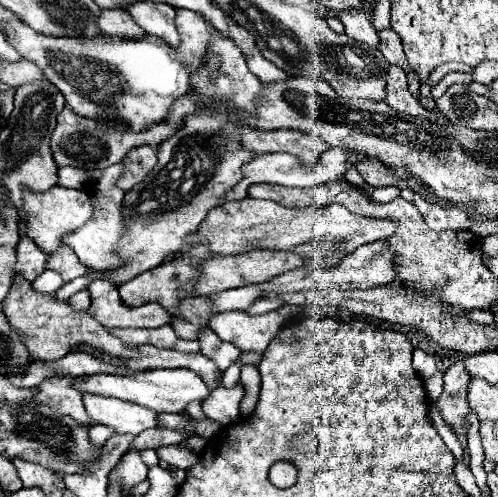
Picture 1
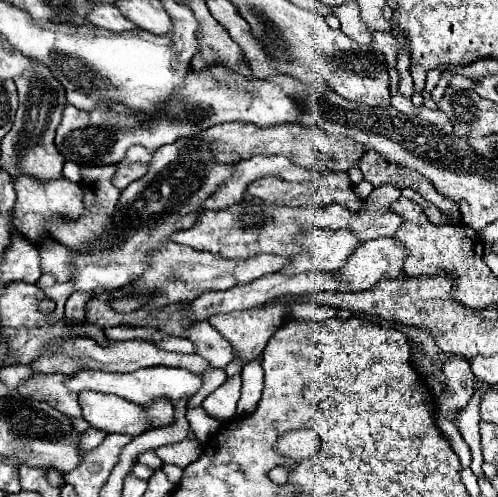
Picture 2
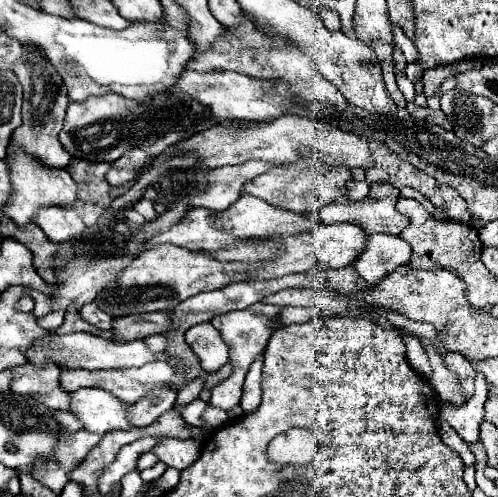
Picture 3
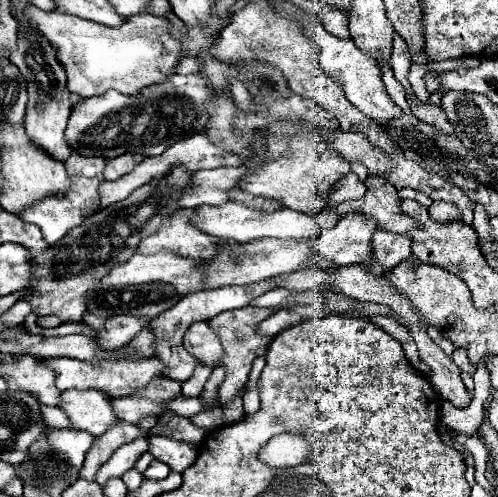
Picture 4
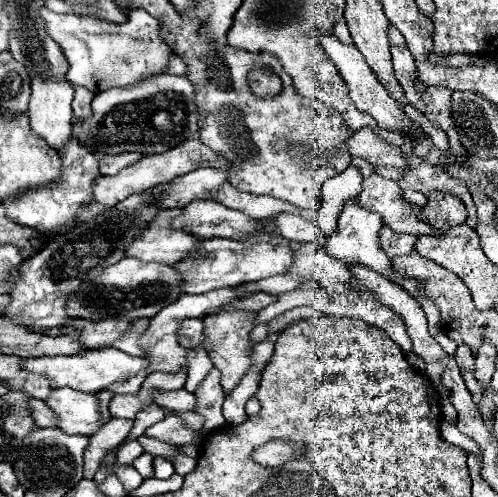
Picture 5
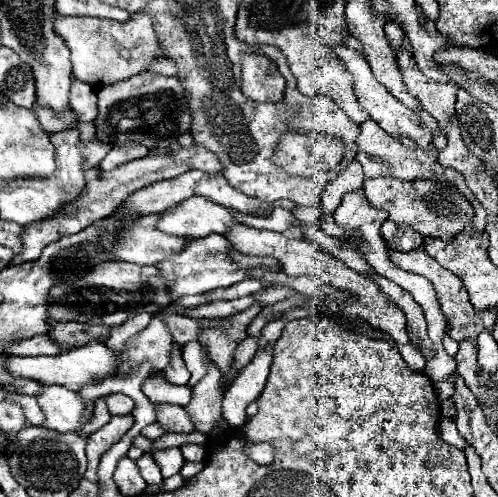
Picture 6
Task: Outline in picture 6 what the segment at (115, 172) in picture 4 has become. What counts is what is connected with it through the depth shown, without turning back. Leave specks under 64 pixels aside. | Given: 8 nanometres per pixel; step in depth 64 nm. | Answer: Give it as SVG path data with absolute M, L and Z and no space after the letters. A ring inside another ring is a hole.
M124 146L124 148L112 148L108 152L108 156L100 162L100 170L108 172L114 170L126 162L132 162L136 158L144 158L148 154L148 150L144 150L144 146Z

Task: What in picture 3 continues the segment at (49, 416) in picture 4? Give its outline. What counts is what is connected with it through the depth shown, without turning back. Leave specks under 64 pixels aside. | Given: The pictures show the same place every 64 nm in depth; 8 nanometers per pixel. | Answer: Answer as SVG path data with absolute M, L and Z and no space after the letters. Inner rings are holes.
M56 412L54 414L56 416L56 420L60 420L60 424L64 426L64 428L68 428L70 432L78 432L80 428L84 428L84 426L80 426L80 420L76 420L76 416L72 416L72 412Z

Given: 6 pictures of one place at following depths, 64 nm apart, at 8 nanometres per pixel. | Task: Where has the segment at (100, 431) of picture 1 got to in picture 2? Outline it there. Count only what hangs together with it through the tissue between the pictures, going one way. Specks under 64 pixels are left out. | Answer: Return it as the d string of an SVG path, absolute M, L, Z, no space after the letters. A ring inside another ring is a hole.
M88 428L88 430L82 434L82 438L80 438L82 450L94 450L96 446L102 444L102 440L106 438L106 434L108 434L108 432L100 432L100 430L96 430L96 428Z

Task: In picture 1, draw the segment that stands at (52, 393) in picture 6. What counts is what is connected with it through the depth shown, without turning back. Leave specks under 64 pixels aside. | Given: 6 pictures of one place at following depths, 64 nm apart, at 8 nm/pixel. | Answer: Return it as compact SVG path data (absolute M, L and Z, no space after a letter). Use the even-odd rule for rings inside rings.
M86 394L84 406L86 406L86 412L90 414L92 420L114 428L116 434L138 436L140 432L158 426L156 412L152 412L150 408L144 408L144 406L132 404L132 402L118 400L118 398Z

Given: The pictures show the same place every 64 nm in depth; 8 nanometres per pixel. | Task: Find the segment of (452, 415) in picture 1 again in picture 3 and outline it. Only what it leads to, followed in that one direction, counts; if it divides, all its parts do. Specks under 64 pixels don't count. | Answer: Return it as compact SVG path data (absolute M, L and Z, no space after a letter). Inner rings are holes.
M448 352L444 356L444 362L446 362L446 368L452 370L458 378L458 382L462 384L464 388L464 396L470 398L472 392L474 392L474 378L476 378L476 372L472 368L472 364L458 352Z

